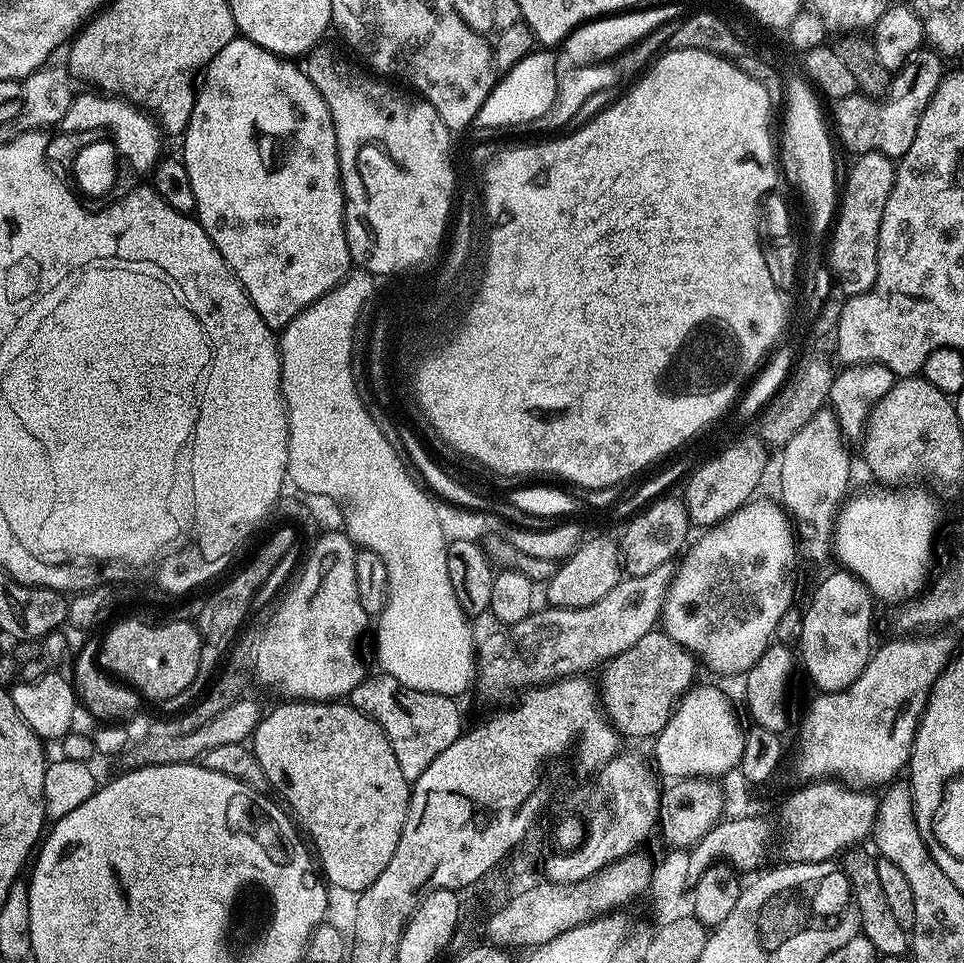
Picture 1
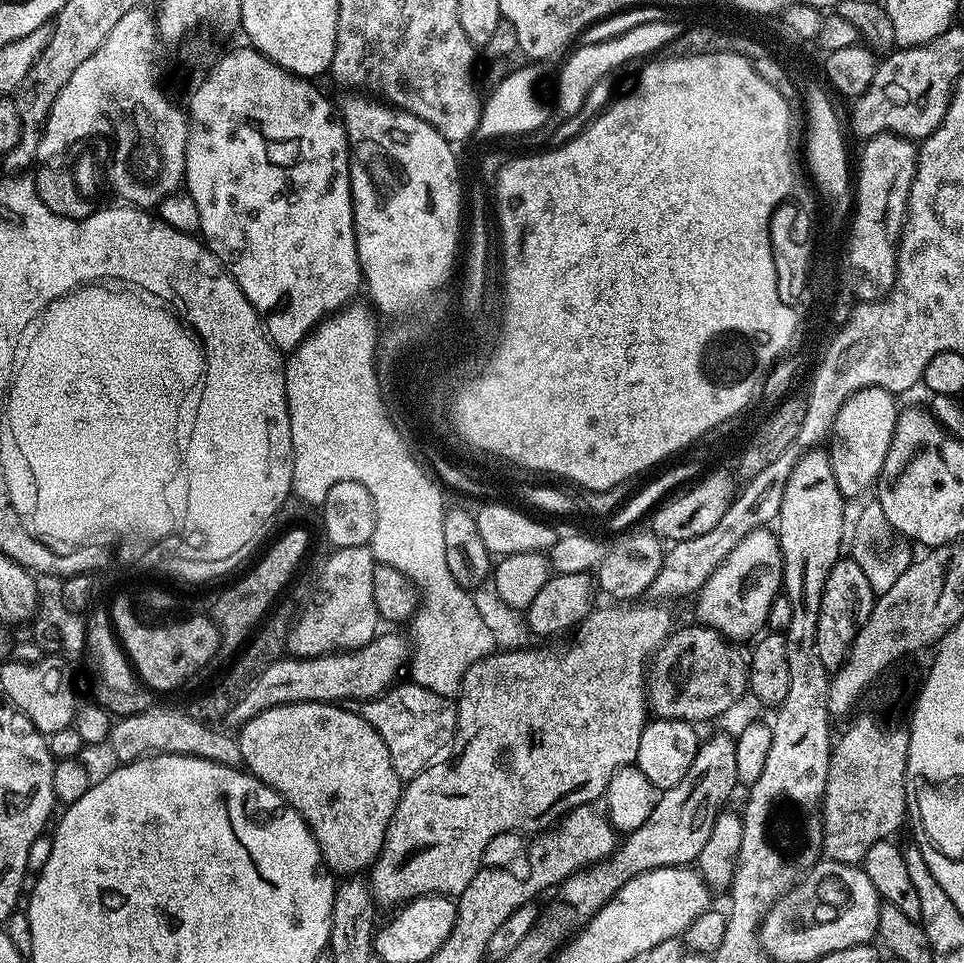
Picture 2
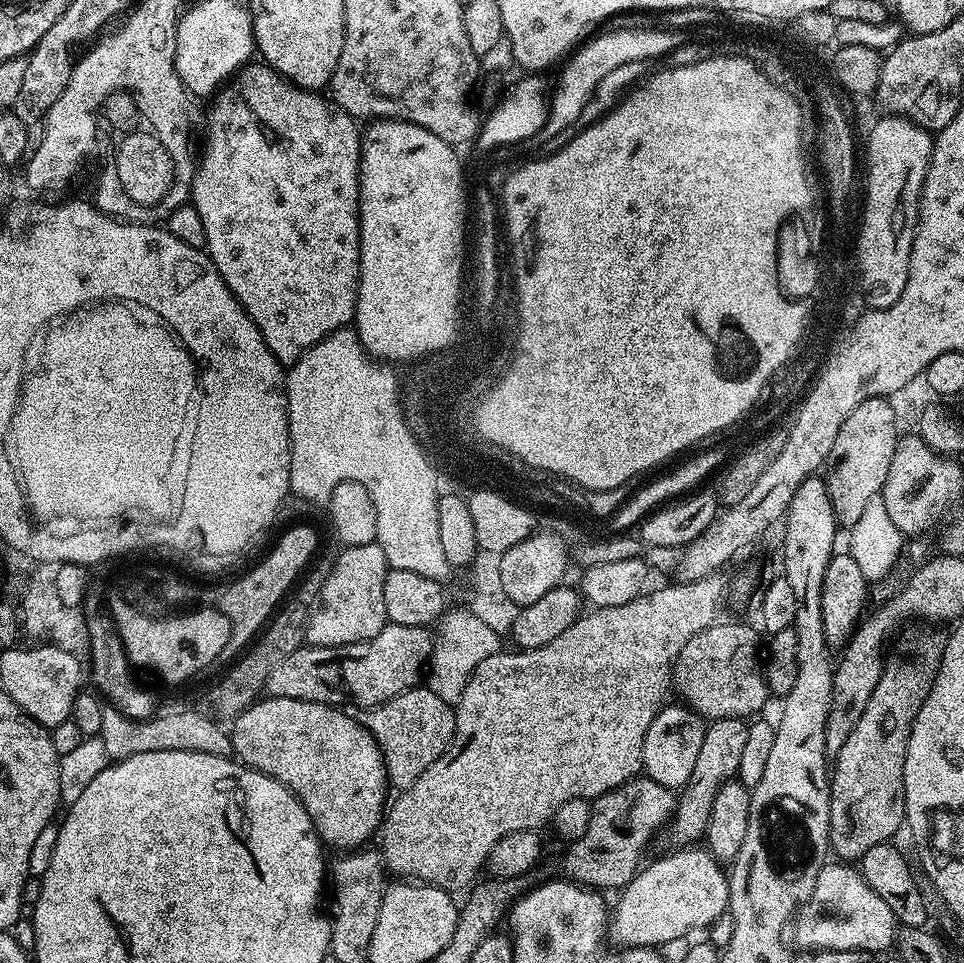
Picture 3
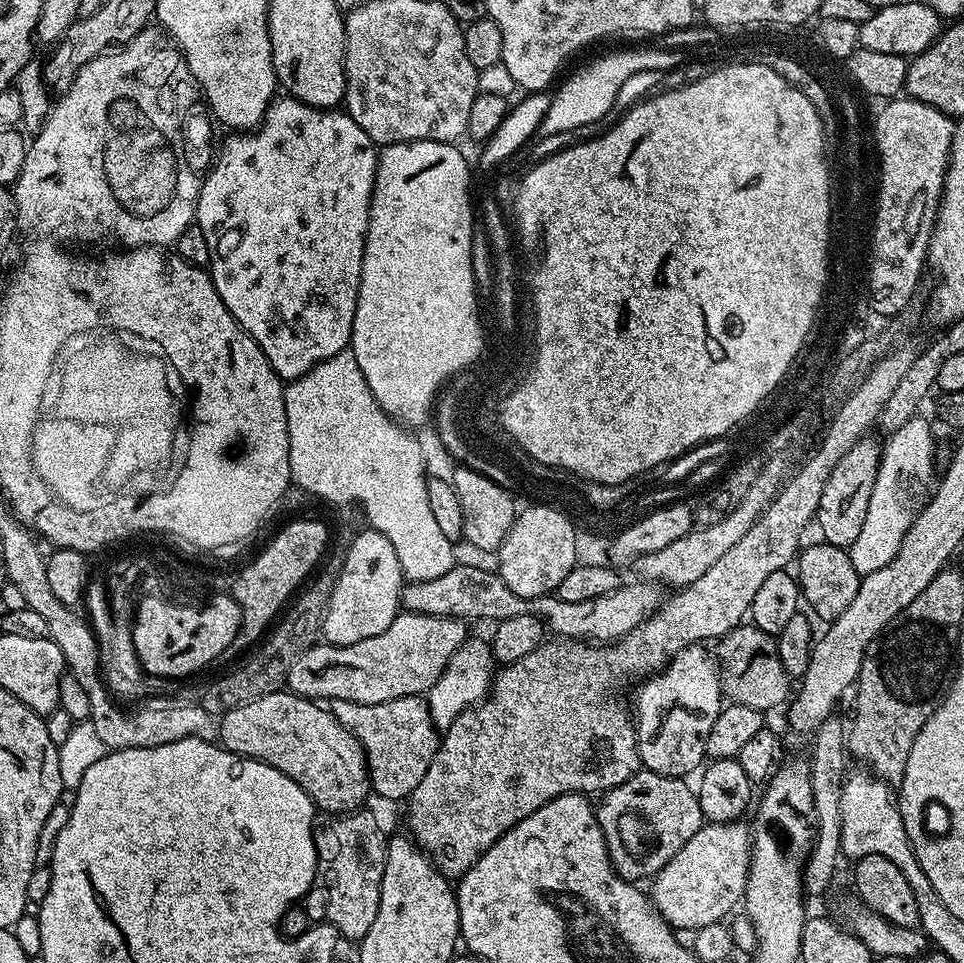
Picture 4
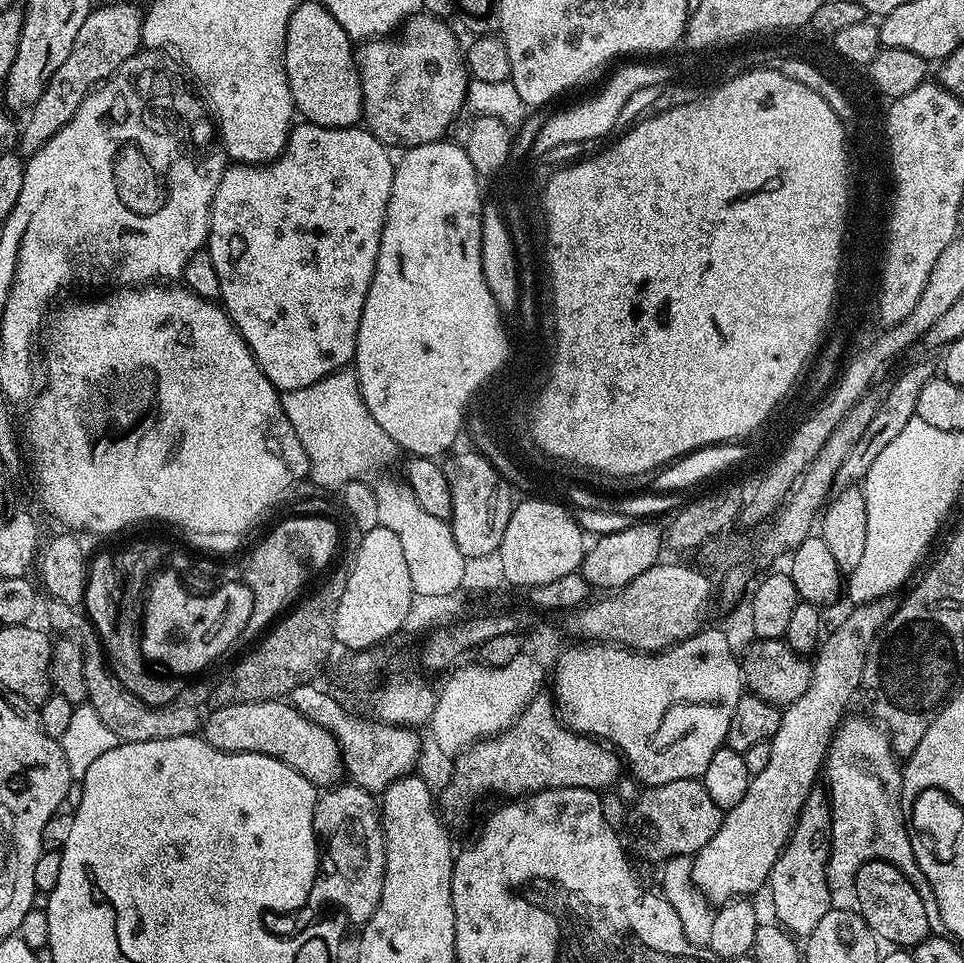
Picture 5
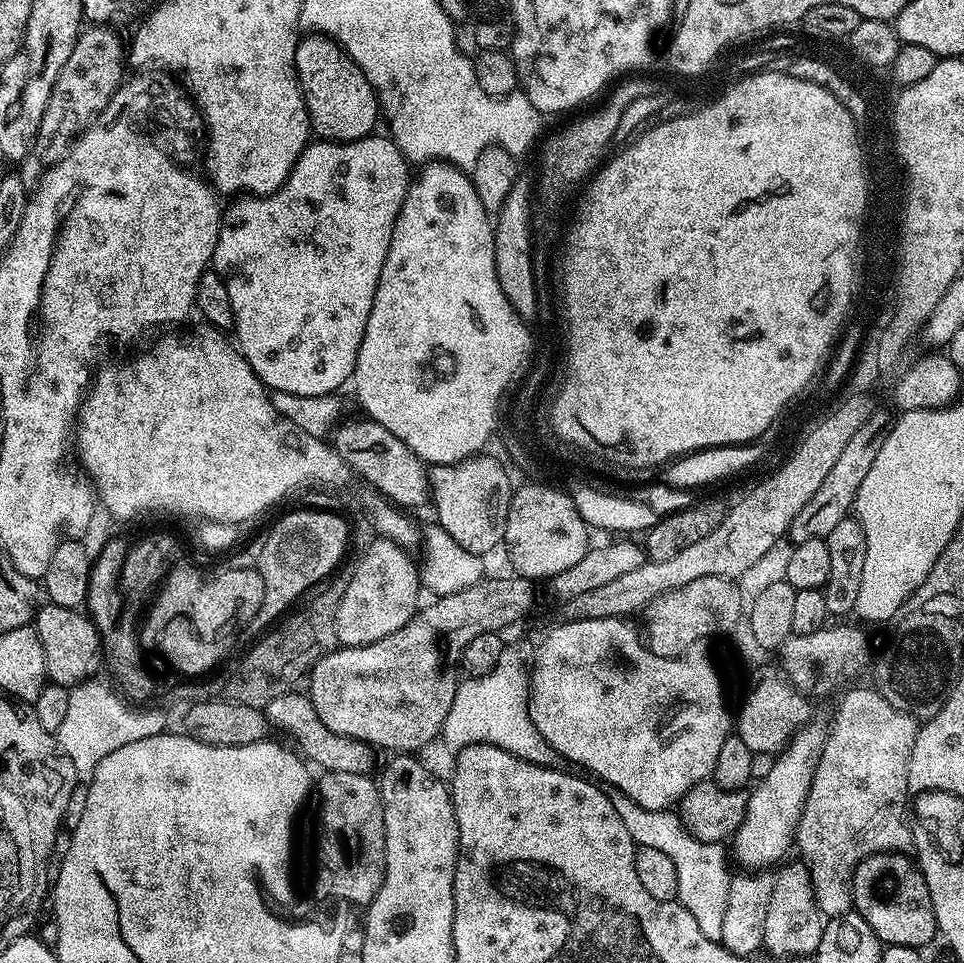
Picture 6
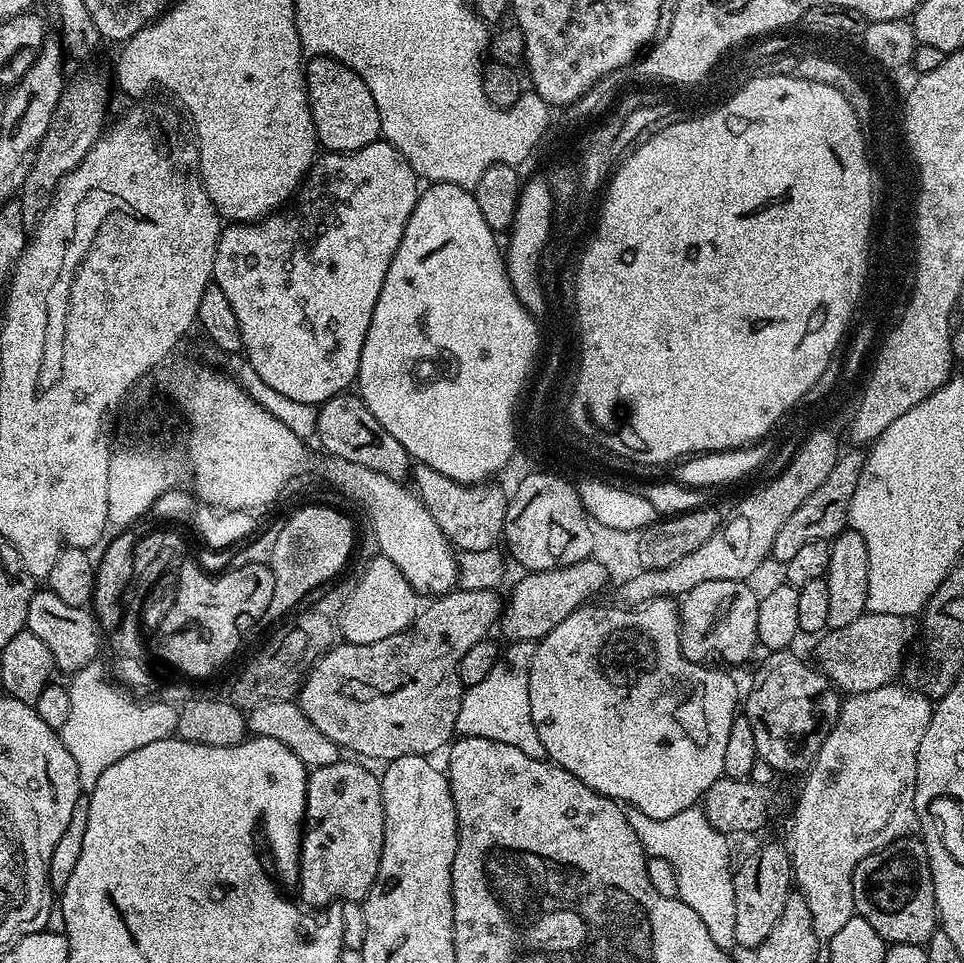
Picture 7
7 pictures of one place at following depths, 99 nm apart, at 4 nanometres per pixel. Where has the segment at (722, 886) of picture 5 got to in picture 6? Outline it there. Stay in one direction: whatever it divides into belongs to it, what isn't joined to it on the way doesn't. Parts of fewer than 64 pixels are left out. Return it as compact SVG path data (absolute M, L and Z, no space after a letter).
M814 722L804 724L776 756L770 774L755 781L748 797L744 820L731 841L732 848L730 844L731 855L733 852L737 862L748 867L745 869L768 870L771 864L779 865L785 859L783 856L787 854L788 847L793 847L802 810L810 794L810 782L814 782L814 770L818 770L818 758L822 758L824 743L827 741L828 728L825 725Z

